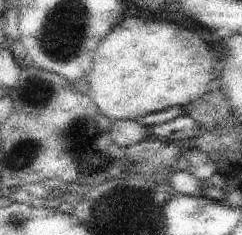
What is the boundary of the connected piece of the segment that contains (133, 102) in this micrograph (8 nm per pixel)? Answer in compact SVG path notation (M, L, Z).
M122 17L96 48L92 72L86 79L90 97L110 120L137 120L168 108L184 107L208 92L218 57L211 44L196 31L174 22Z

